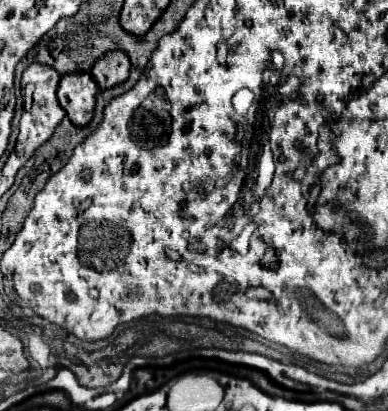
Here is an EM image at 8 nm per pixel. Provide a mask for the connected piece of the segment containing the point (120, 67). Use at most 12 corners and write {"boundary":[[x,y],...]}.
{"boundary":[[103,55],[93,67],[99,89],[121,85],[129,77],[129,57]]}

